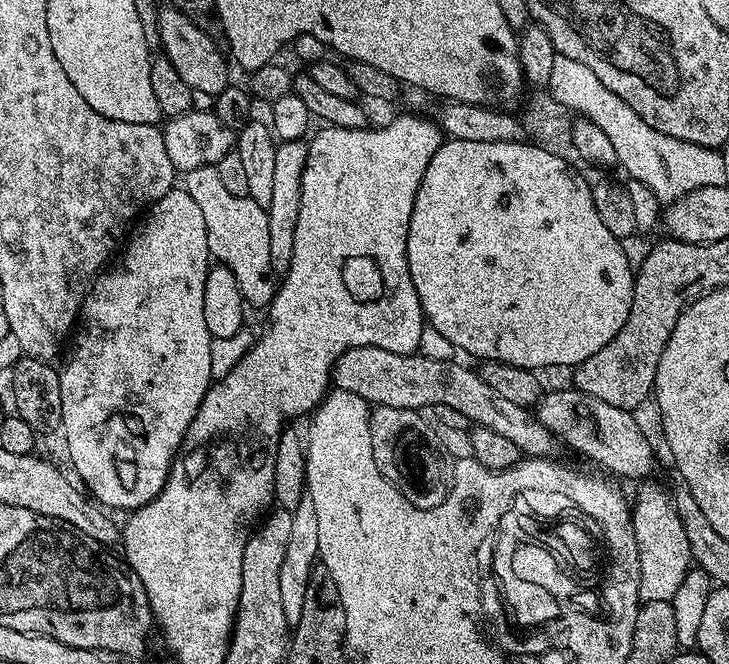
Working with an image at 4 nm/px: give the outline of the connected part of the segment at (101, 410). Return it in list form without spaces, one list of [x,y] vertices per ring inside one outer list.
[[[174,186],[165,196],[158,198],[156,204],[151,205],[150,211],[139,221],[139,224],[140,229],[137,230],[132,245],[124,253],[122,253],[123,251],[119,253],[119,256],[121,255],[120,261],[118,261],[118,256],[111,267],[101,271],[100,275],[92,281],[88,294],[84,297],[84,307],[80,309],[78,327],[75,329],[74,339],[71,341],[71,344],[73,343],[72,353],[69,354],[64,368],[59,369],[60,389],[62,390],[62,418],[60,422],[62,433],[64,432],[64,440],[68,443],[68,456],[72,459],[72,468],[80,475],[81,481],[79,480],[79,483],[87,489],[91,499],[97,505],[108,510],[113,510],[112,508],[128,508],[127,510],[141,508],[144,504],[149,504],[164,489],[168,472],[172,468],[176,453],[180,451],[180,443],[184,440],[186,430],[190,426],[190,422],[196,417],[196,411],[202,398],[208,393],[209,386],[214,382],[210,364],[212,336],[206,328],[203,313],[203,286],[210,269],[210,255],[207,248],[206,223],[202,216],[201,207],[198,206],[197,202],[194,202],[194,199],[190,198],[190,194],[183,187]]]

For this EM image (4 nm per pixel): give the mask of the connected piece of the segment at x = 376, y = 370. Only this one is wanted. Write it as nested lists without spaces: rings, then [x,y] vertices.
[[[378,346],[348,348],[336,359],[330,380],[335,387],[358,394],[370,406],[394,406],[395,408],[435,409],[436,405],[450,406],[473,425],[503,434],[520,453],[528,458],[548,458],[558,448],[558,441],[529,409],[510,402],[491,386],[482,382],[479,371],[455,364],[452,360],[435,360],[432,356],[394,354]]]

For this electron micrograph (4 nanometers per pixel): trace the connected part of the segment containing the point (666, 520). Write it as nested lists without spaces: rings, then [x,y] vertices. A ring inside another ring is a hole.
[[[644,482],[636,492],[636,504],[631,505],[634,542],[638,544],[638,570],[640,571],[641,601],[671,602],[686,578],[692,555],[690,542],[686,542],[686,530],[672,505],[672,497],[653,482]]]

